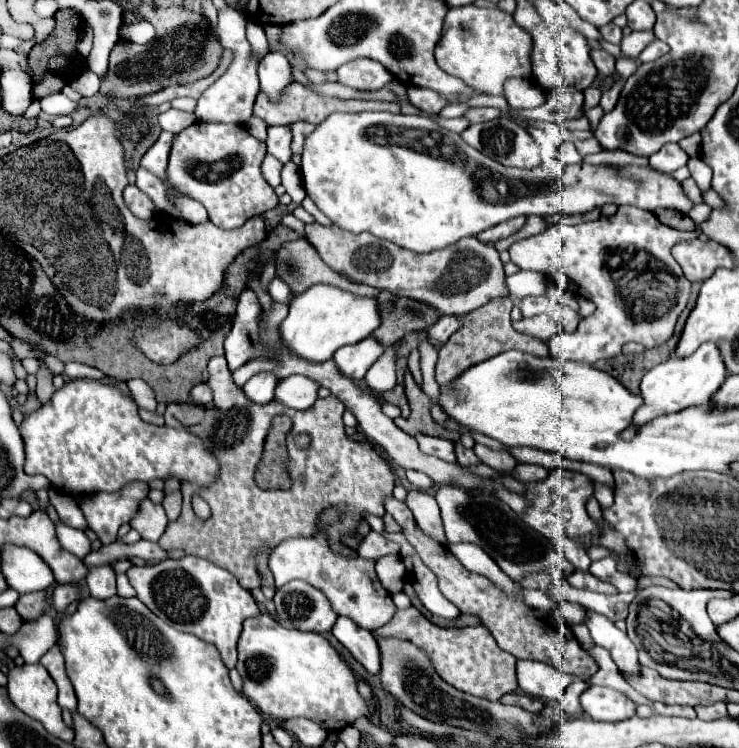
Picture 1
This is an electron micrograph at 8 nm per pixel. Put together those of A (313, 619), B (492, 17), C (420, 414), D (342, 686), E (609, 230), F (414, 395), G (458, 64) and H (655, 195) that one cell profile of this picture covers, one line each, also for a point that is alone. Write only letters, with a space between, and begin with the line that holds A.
A
B G
C F
D
E
H

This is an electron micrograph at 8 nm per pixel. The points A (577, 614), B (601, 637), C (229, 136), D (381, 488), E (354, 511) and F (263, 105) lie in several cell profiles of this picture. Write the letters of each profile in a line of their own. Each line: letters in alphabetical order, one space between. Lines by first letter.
A
B
C
D E
F

